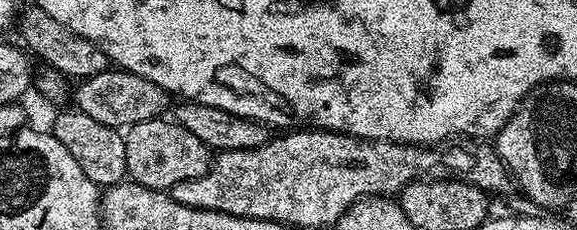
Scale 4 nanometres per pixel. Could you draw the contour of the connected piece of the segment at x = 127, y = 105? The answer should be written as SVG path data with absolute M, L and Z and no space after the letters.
M110 67L99 75L86 77L75 89L75 108L83 115L91 115L98 123L118 131L128 130L130 125L144 121L158 120L168 114L171 109L171 94L159 83L151 83L151 79L143 79L143 75L128 73L126 69Z

